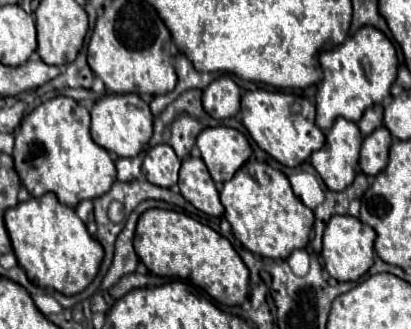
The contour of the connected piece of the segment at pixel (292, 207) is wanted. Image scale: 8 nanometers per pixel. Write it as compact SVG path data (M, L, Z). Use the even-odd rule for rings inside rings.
M244 163L220 191L224 217L234 237L254 255L268 259L286 259L292 251L304 249L310 241L314 213L292 191L288 179L268 163Z

